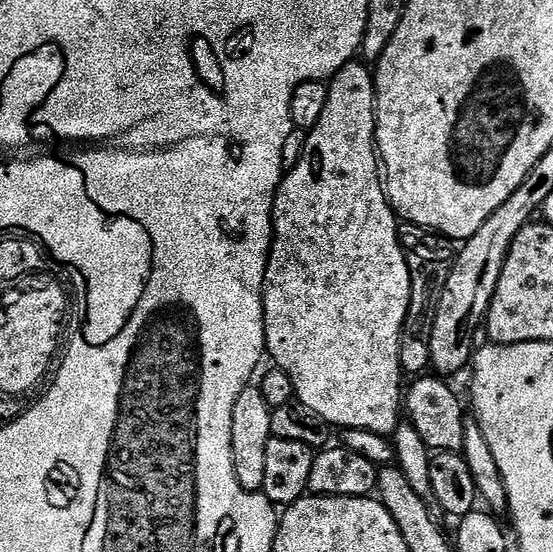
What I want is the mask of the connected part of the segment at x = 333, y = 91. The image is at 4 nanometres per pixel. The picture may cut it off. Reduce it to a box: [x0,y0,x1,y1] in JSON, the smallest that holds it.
[264,63,410,437]

